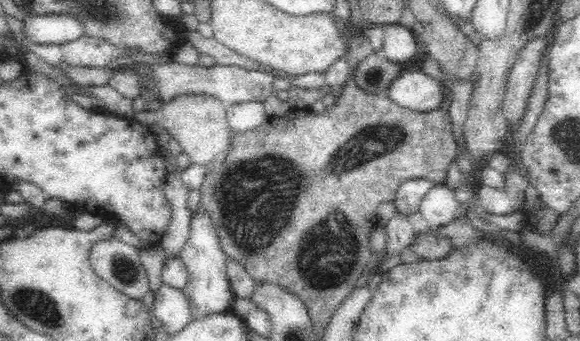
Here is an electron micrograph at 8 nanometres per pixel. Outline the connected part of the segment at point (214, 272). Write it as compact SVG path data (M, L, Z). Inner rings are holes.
M198 207L194 209L192 213L192 219L190 221L190 234L188 241L184 244L182 251L178 257L184 262L187 267L187 284L184 286L183 292L187 297L188 303L190 304L191 320L202 319L202 317L208 317L214 313L224 313L232 310L232 305L236 295L231 290L230 280L227 276L226 269L226 255L222 251L221 245L216 236L216 230L211 224L209 213L207 211L201 211Z

